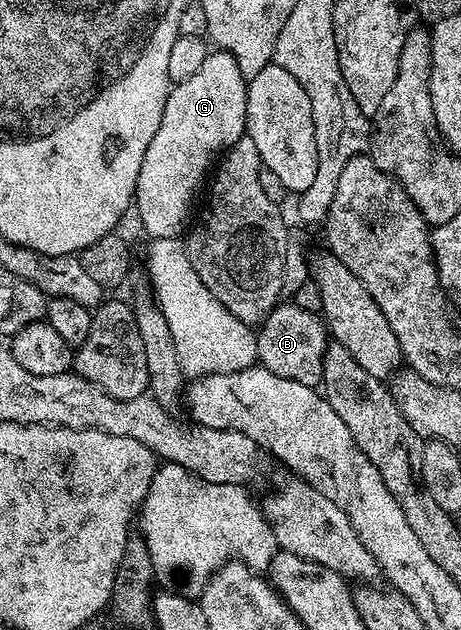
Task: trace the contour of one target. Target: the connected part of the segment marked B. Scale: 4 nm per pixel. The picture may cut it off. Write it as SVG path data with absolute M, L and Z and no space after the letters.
M293 301L284 302L275 305L269 316L257 327L258 362L268 368L268 372L284 376L284 380L296 380L296 384L317 387L322 381L324 352L328 341L326 323L319 315L295 306Z

